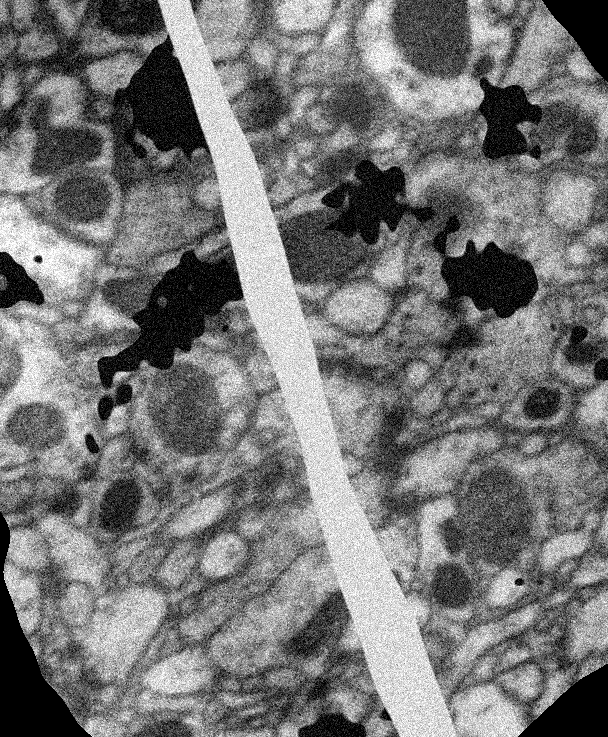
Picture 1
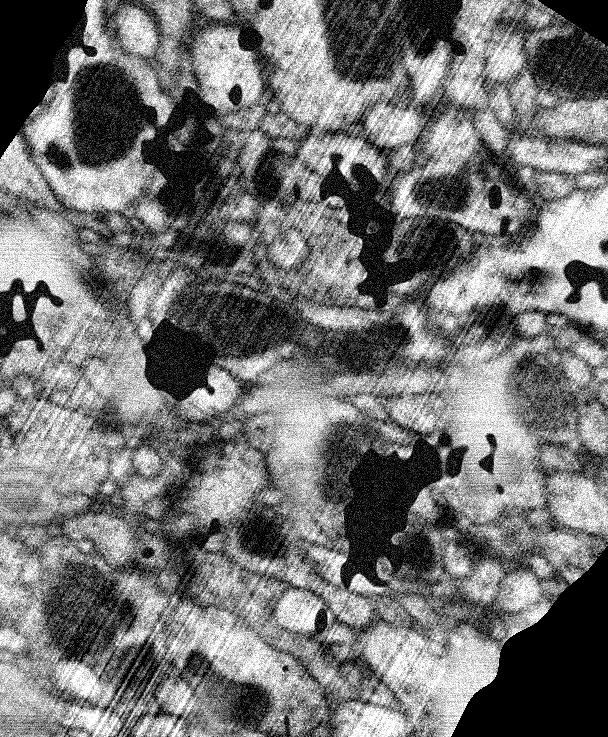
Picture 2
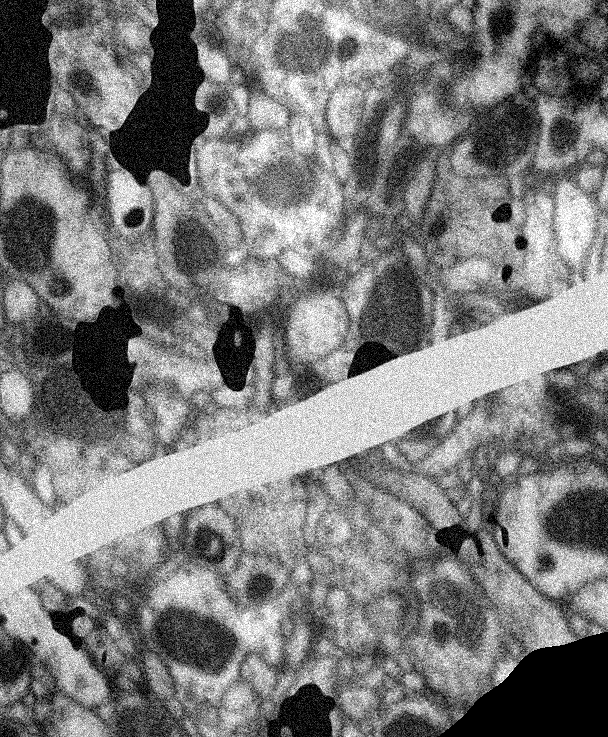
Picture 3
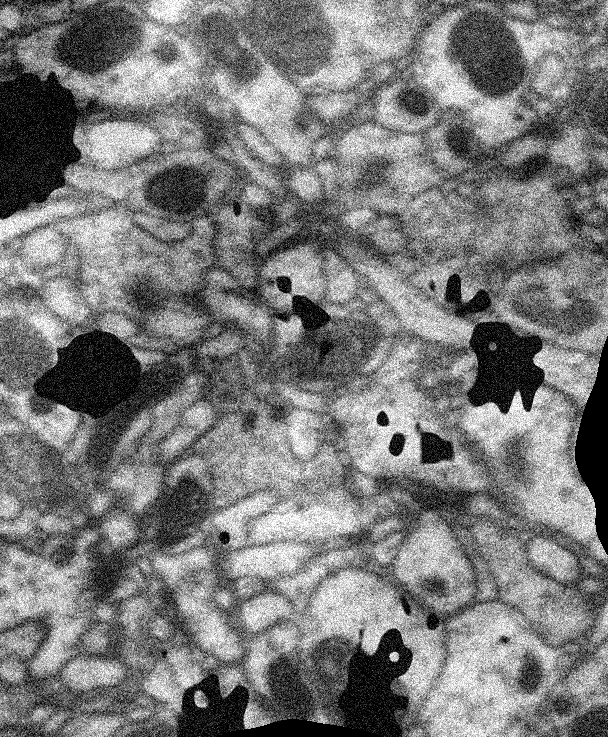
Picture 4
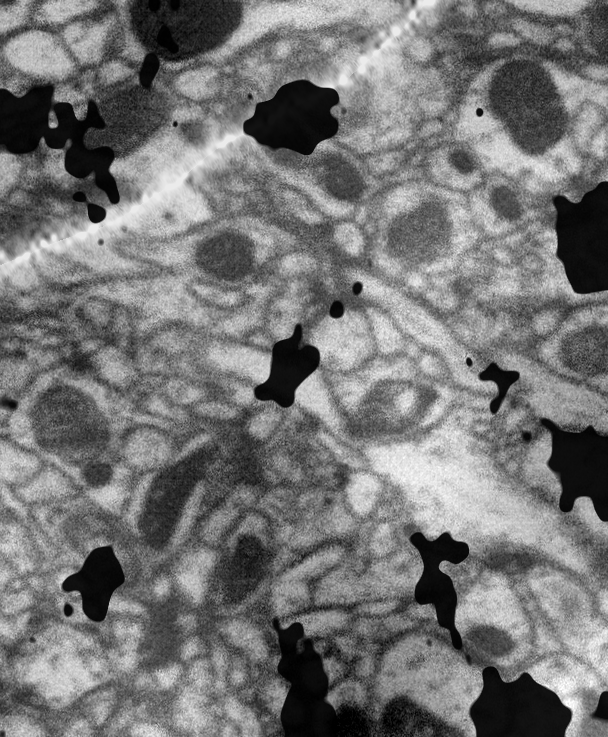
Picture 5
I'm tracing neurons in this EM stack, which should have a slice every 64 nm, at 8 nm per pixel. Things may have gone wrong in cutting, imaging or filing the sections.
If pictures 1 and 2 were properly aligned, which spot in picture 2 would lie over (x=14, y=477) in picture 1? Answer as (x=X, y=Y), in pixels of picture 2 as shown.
(x=525, y=518)

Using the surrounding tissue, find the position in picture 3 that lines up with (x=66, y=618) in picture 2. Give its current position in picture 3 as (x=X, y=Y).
(x=72, y=416)

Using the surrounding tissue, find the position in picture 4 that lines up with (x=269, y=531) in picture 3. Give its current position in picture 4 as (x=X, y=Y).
(x=410, y=161)

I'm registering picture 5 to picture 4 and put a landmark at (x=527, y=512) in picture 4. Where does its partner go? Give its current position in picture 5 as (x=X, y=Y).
(x=586, y=564)

